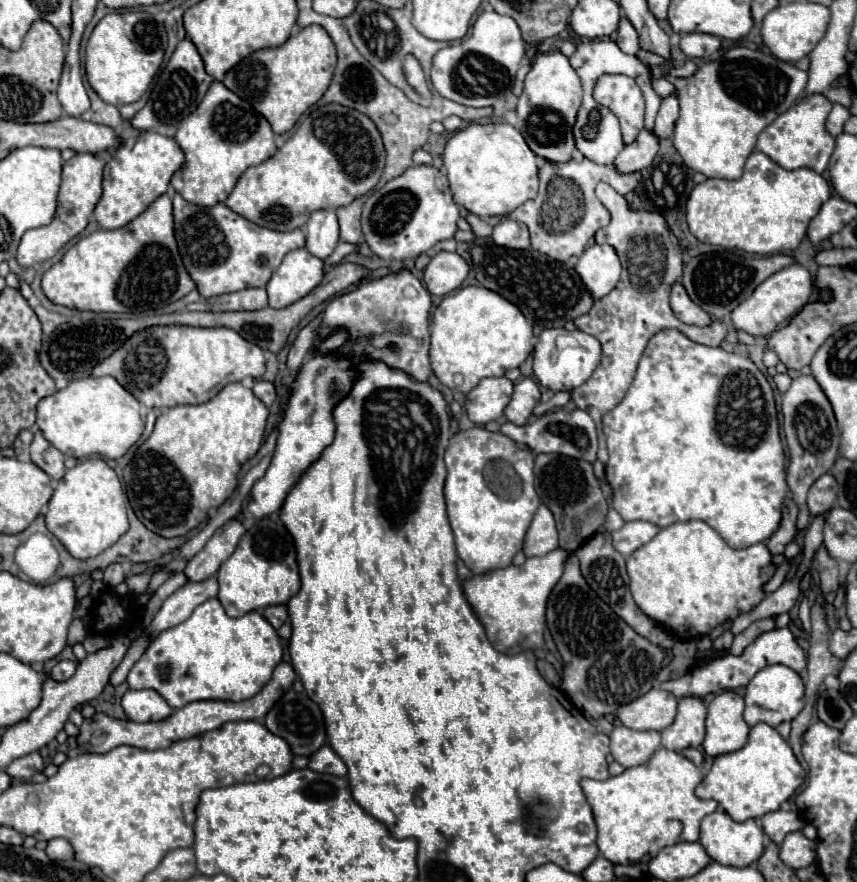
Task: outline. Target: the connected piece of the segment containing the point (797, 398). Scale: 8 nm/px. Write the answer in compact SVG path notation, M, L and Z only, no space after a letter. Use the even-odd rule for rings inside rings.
M796 376L792 380L792 386L782 396L782 414L784 414L784 432L786 442L790 450L790 466L788 466L788 488L792 492L792 500L800 508L798 516L798 532L806 530L810 524L810 512L806 506L806 494L810 486L826 474L836 458L838 458L838 426L832 412L832 406L822 392L820 384L814 380L814 376Z

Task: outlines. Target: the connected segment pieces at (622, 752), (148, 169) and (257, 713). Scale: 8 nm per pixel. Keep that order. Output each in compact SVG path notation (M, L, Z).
M616 726L610 734L610 752L624 768L646 764L660 748L660 732L638 732L626 726Z
M134 130L134 134L122 140L122 144L114 150L114 158L110 158L104 166L104 178L102 178L104 192L94 210L98 224L106 230L112 230L112 228L122 228L124 224L134 220L158 196L162 196L168 190L172 174L182 164L184 164L184 152L174 138L162 136L152 130L146 132Z
M280 662L274 668L274 676L272 680L250 700L242 700L242 702L230 702L230 700L204 700L204 702L190 702L184 708L172 712L166 720L160 722L132 722L132 720L116 720L110 718L106 714L94 714L92 718L84 720L84 724L80 726L80 734L78 734L78 746L84 748L88 752L110 752L112 748L120 746L120 744L130 744L142 750L158 750L158 748L166 748L172 742L184 740L184 738L192 738L196 734L208 732L208 730L216 730L226 722L234 722L234 720L256 720L262 722L266 718L266 712L276 704L276 700L292 686L296 674L294 668L288 662Z

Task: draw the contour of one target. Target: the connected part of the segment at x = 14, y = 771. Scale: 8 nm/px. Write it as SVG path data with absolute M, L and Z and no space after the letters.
M32 752L32 754L20 756L18 760L14 760L6 770L14 780L30 780L32 774L44 770L44 760L40 752Z

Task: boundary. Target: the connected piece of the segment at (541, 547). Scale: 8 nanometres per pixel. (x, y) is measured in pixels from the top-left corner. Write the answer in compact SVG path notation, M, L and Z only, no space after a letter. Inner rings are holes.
M540 504L534 520L528 528L528 534L524 538L524 554L526 556L544 556L558 548L558 530L554 516L546 504Z

